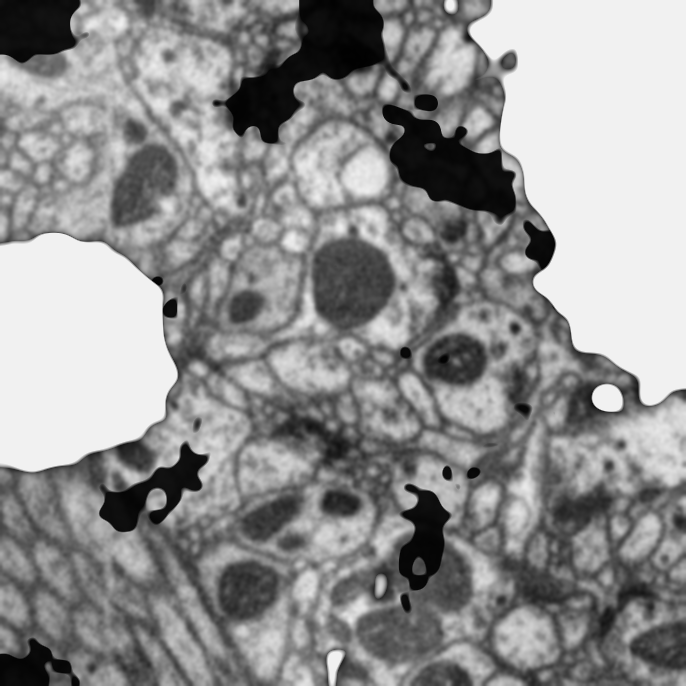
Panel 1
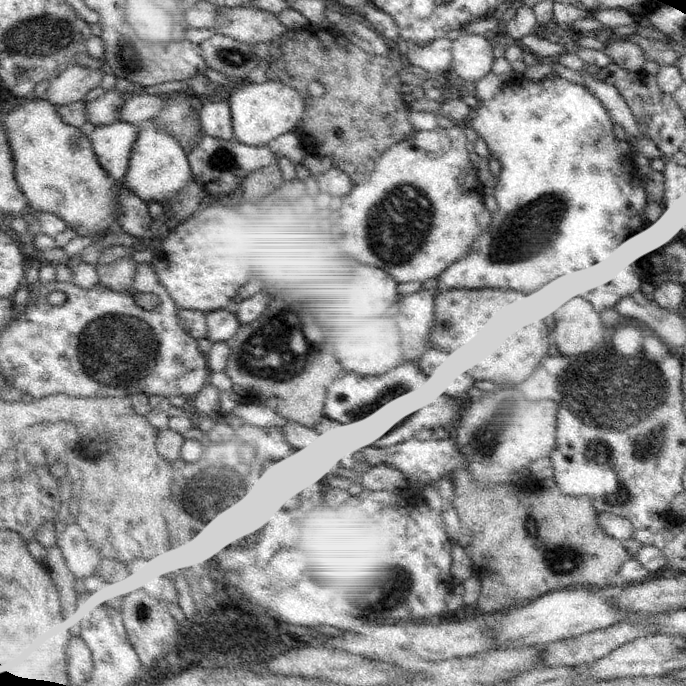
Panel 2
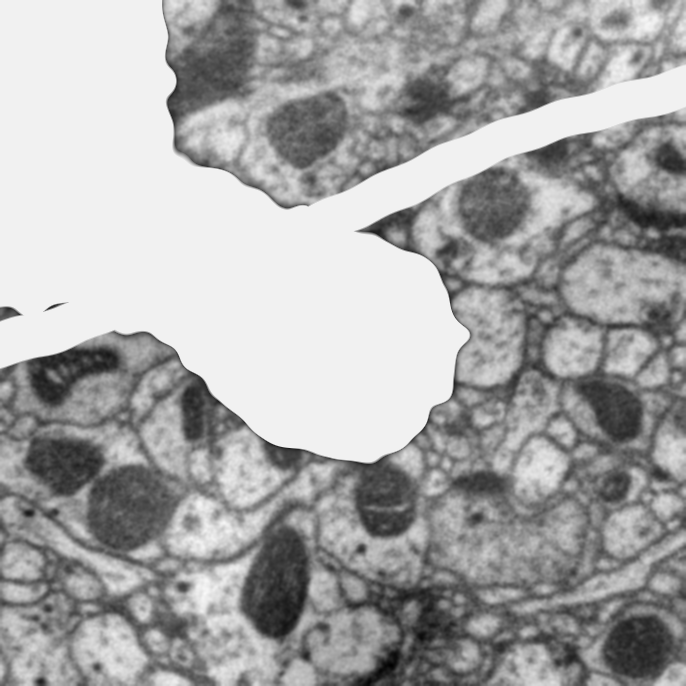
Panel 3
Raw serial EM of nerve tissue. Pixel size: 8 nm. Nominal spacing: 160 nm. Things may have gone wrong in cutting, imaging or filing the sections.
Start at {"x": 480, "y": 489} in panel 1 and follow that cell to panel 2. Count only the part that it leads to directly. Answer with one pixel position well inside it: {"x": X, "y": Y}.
{"x": 580, "y": 326}

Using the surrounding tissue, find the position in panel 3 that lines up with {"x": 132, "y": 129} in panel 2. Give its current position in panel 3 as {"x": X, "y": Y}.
{"x": 635, "y": 362}

